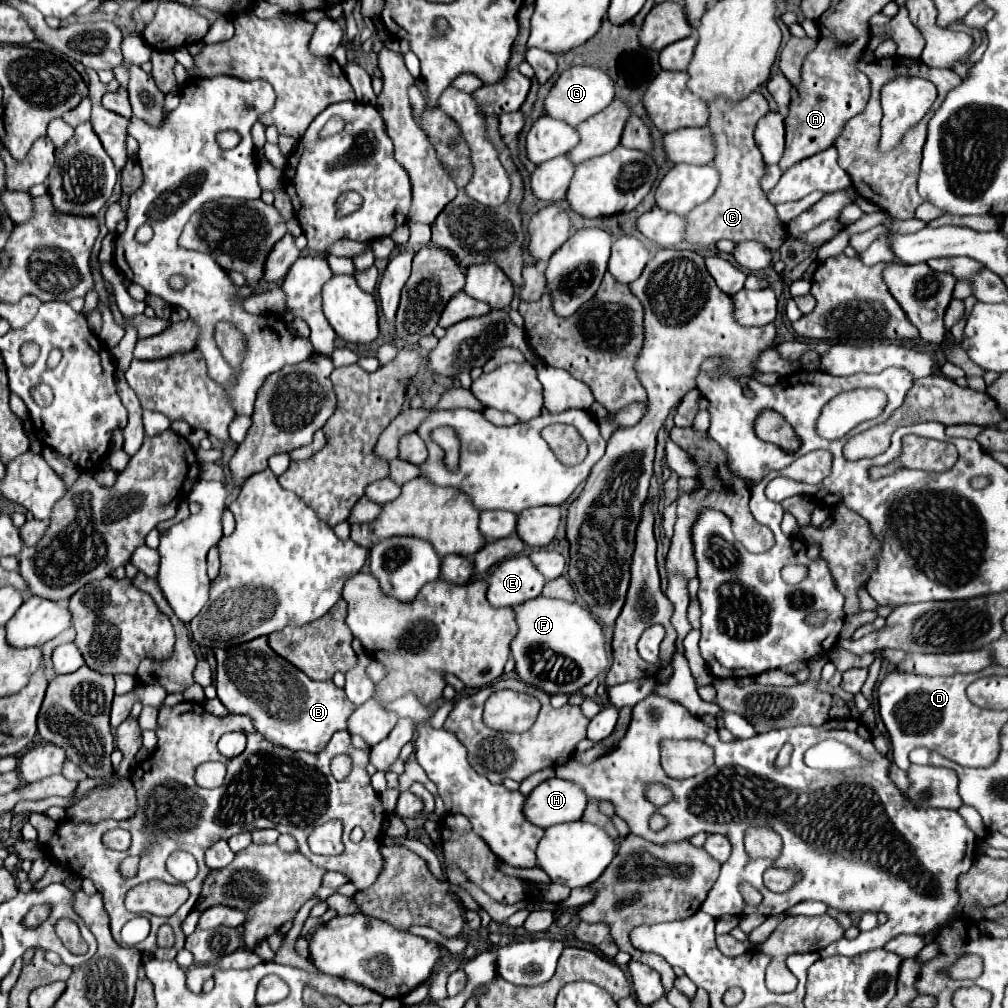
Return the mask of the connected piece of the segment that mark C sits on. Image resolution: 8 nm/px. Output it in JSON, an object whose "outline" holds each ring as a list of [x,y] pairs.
{"outline":[[[752,92],[748,98],[738,102],[724,96],[712,100],[708,126],[712,134],[716,134],[716,158],[712,164],[720,170],[720,186],[708,202],[688,212],[688,242],[716,244],[726,238],[738,244],[754,240],[764,244],[770,252],[776,252],[788,240],[786,226],[780,222],[774,204],[760,188],[760,178],[764,176],[766,164],[752,134],[758,120],[768,112],[768,102],[760,92]]]}

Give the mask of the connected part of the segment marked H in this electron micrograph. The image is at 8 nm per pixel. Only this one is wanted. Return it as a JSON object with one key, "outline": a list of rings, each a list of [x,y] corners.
{"outline":[[[548,778],[538,784],[524,804],[524,816],[534,826],[550,828],[562,822],[580,820],[586,808],[588,796],[580,786],[568,780]]]}

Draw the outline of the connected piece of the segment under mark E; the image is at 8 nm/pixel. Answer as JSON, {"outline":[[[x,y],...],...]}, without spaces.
{"outline":[[[528,556],[504,560],[488,580],[488,600],[492,606],[518,606],[542,594],[546,578]]]}

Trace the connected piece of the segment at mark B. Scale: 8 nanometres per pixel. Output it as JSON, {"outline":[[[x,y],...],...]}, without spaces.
{"outline":[[[268,636],[212,650],[218,662],[216,690],[220,702],[232,714],[250,716],[256,730],[270,742],[290,750],[308,750],[318,754],[330,742],[334,732],[346,730],[346,720],[356,706],[348,702],[344,690],[334,686],[332,680],[310,680],[270,648]]]}

